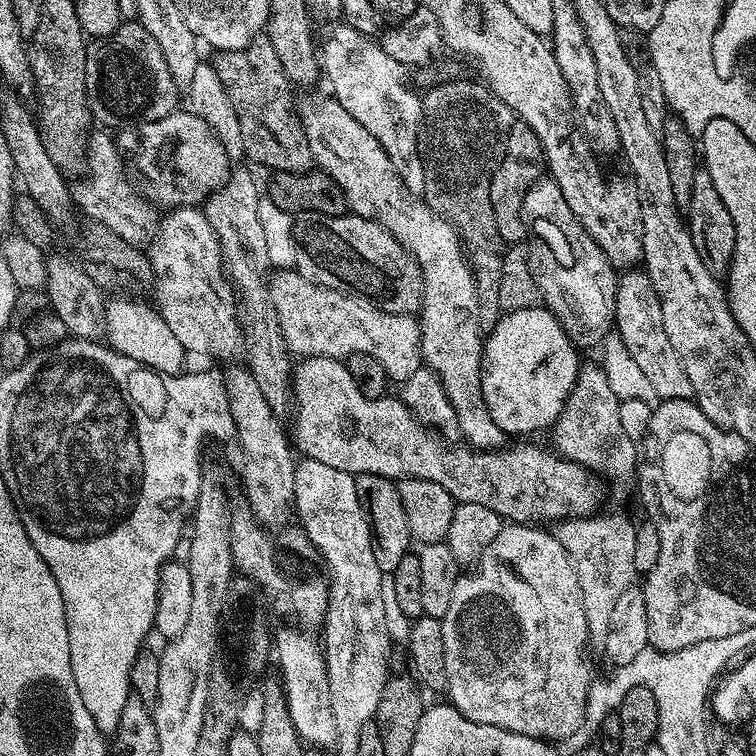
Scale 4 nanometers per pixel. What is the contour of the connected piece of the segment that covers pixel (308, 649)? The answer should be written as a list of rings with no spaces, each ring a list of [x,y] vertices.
[[[300,626],[276,628],[274,632],[274,660],[280,663],[279,679],[284,685],[286,702],[290,706],[290,718],[305,745],[331,749],[338,738],[334,722],[334,710],[330,706],[330,682],[324,665],[321,645],[311,636],[311,631]]]

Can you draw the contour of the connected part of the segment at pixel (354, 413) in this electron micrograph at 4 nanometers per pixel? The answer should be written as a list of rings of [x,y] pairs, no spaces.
[[[325,356],[301,359],[294,368],[294,412],[295,408],[296,428],[292,430],[295,447],[299,451],[301,448],[307,459],[326,462],[326,466],[351,472],[355,477],[378,474],[397,482],[407,479],[438,482],[438,486],[445,488],[457,502],[478,502],[478,506],[490,506],[490,510],[514,524],[540,526],[545,523],[543,520],[578,520],[582,516],[595,516],[602,508],[600,503],[604,500],[605,481],[591,468],[583,468],[578,462],[567,460],[551,447],[524,444],[528,442],[512,442],[512,445],[509,443],[491,450],[477,450],[471,446],[456,448],[460,446],[453,446],[440,437],[439,432],[419,424],[403,400],[395,395],[385,394],[376,400],[366,398],[366,394],[358,390],[354,378],[350,378],[350,370],[344,360]]]

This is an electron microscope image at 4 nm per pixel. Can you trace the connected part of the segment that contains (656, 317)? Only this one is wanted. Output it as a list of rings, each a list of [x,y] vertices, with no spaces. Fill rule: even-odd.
[[[636,266],[621,271],[614,299],[615,335],[622,338],[626,350],[630,350],[630,358],[634,358],[635,364],[642,369],[642,375],[650,381],[651,395],[660,400],[692,400],[696,391],[694,386],[690,386],[690,377],[686,375],[678,354],[674,354],[674,346],[670,346],[670,338],[662,322],[662,302],[648,273]]]

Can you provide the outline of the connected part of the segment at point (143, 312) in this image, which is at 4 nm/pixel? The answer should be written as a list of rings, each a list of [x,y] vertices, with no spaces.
[[[112,298],[105,305],[104,320],[107,343],[116,352],[134,358],[139,364],[153,368],[163,376],[179,375],[183,371],[188,353],[153,305],[148,306],[136,298]]]

